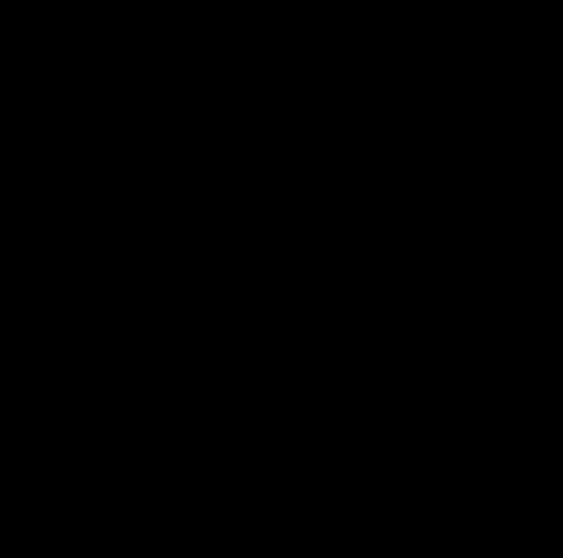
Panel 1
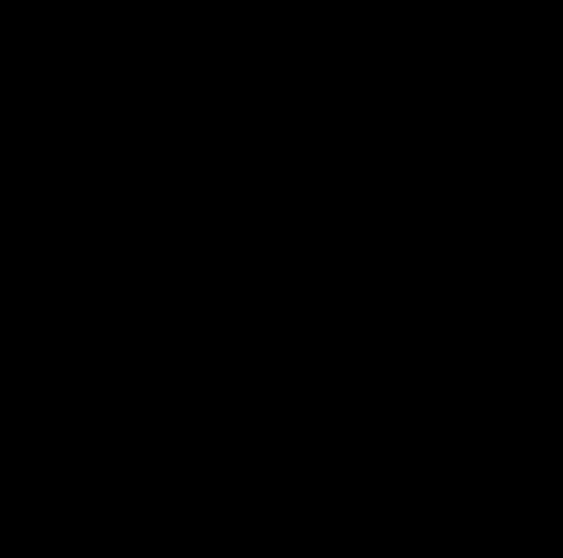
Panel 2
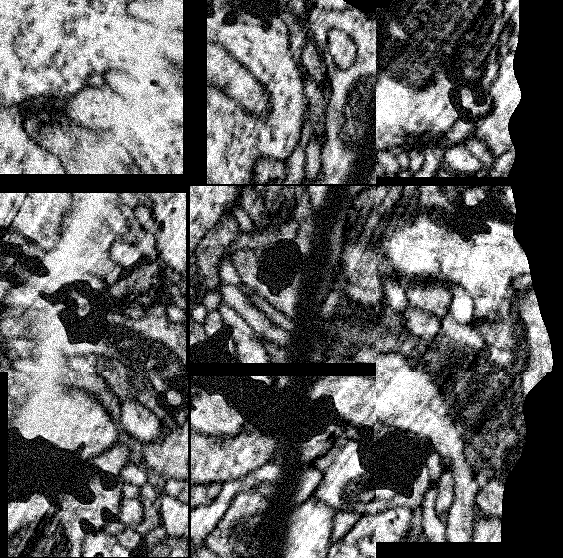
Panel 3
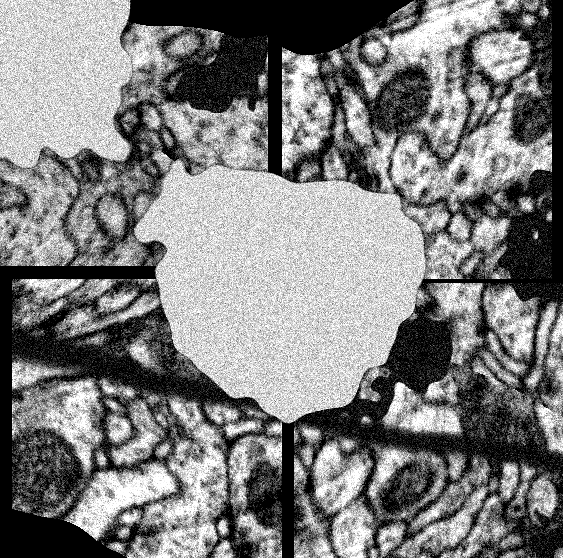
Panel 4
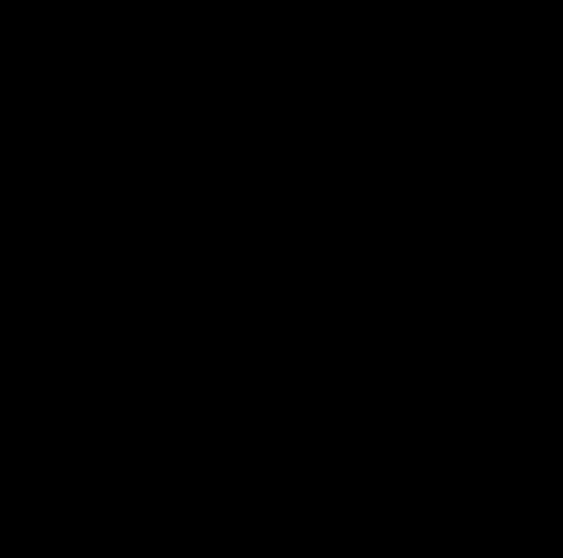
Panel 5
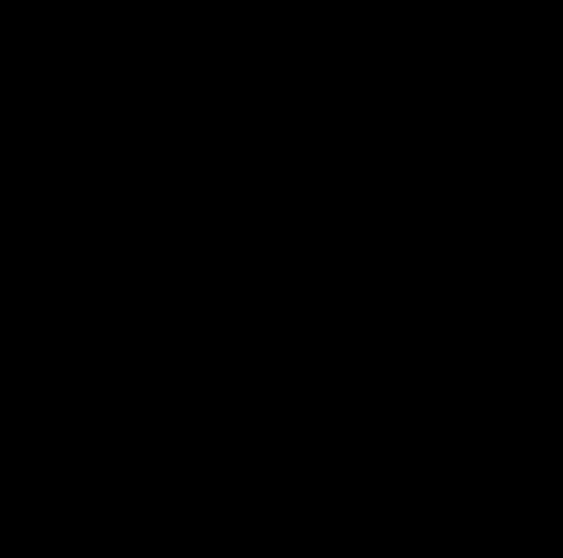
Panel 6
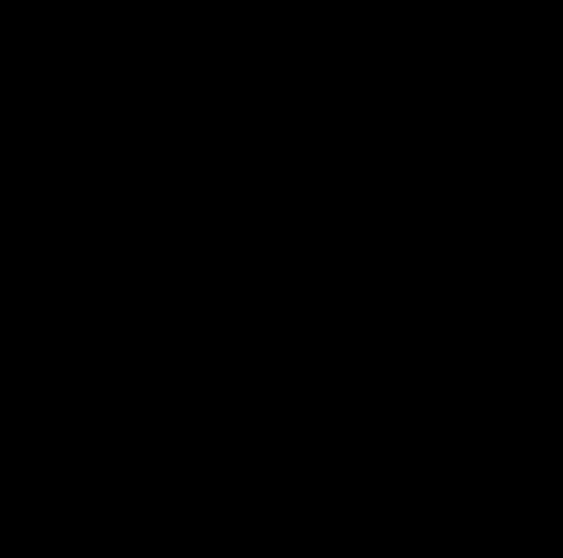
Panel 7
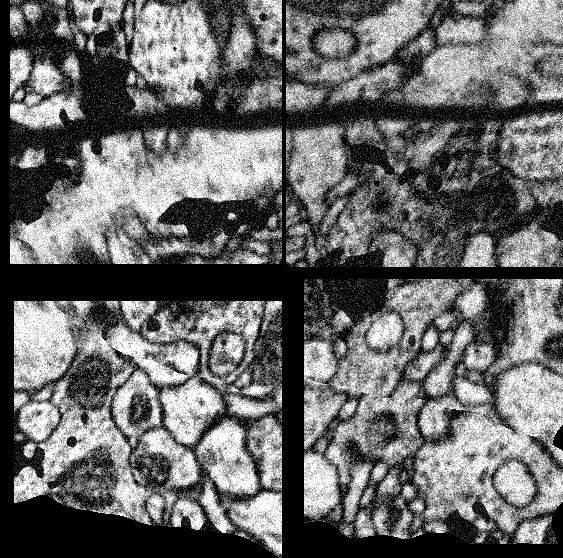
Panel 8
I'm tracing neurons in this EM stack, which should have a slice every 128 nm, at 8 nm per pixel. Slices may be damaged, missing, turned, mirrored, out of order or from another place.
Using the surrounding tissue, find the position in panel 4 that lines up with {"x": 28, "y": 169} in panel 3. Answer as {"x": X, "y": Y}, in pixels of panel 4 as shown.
{"x": 46, "y": 176}

